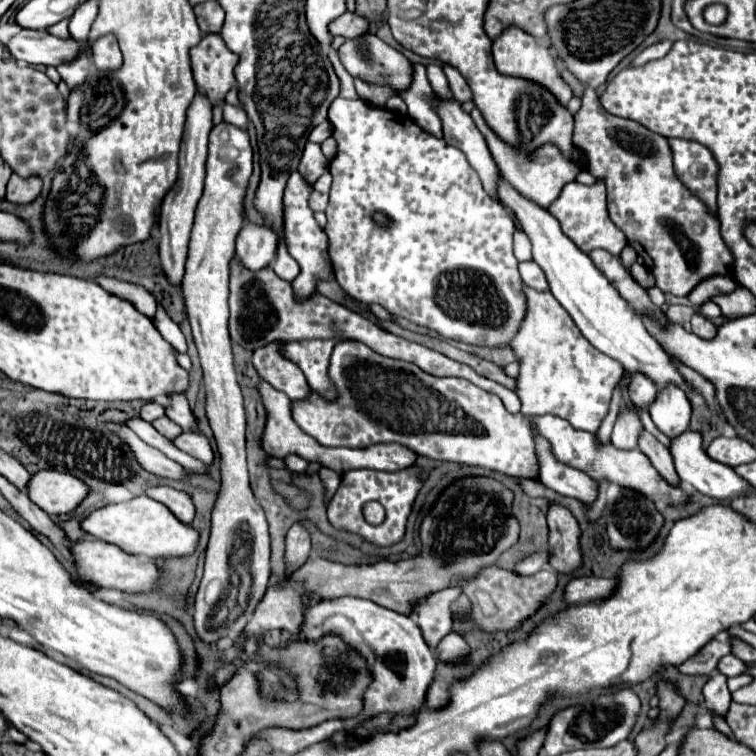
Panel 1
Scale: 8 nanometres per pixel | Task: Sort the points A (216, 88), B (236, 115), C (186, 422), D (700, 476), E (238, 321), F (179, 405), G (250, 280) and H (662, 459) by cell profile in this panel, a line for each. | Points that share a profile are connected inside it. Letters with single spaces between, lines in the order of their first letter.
A
B
C F
D
E G
H

